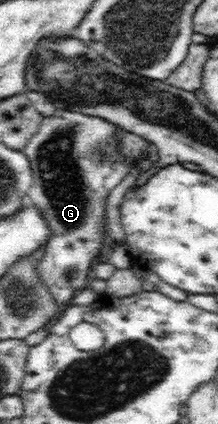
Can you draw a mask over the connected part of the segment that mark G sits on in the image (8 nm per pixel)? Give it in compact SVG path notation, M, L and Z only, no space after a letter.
M56 109L53 116L44 116L41 119L39 130L34 133L23 150L33 172L33 184L28 190L28 199L41 210L43 219L47 221L49 230L53 232L45 246L42 259L35 263L38 279L57 304L67 305L73 296L87 287L93 258L101 252L101 246L103 246L107 196L133 168L132 165L122 164L120 152L118 152L119 143L114 138L118 130L119 127L108 120Z

